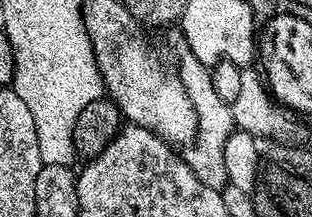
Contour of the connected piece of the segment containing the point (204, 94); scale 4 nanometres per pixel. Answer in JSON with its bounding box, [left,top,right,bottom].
[177,51,235,191]

